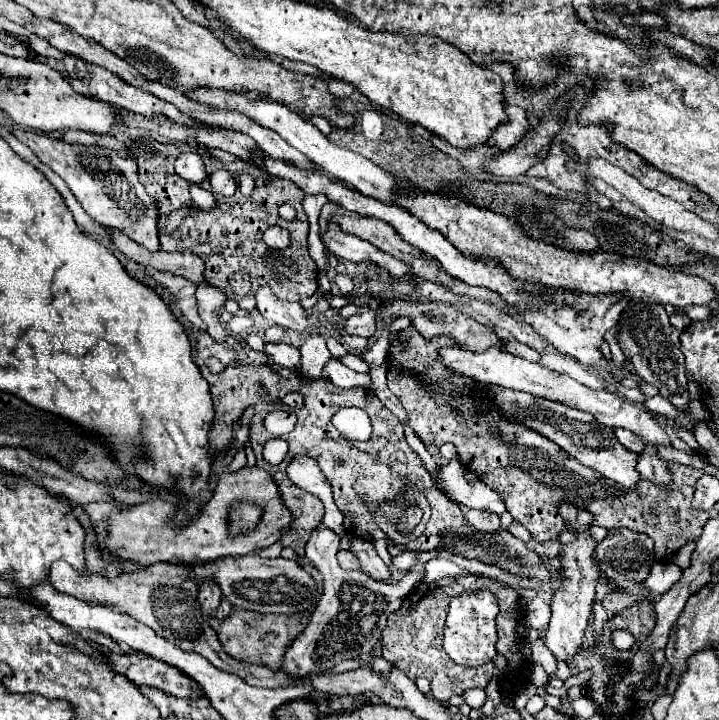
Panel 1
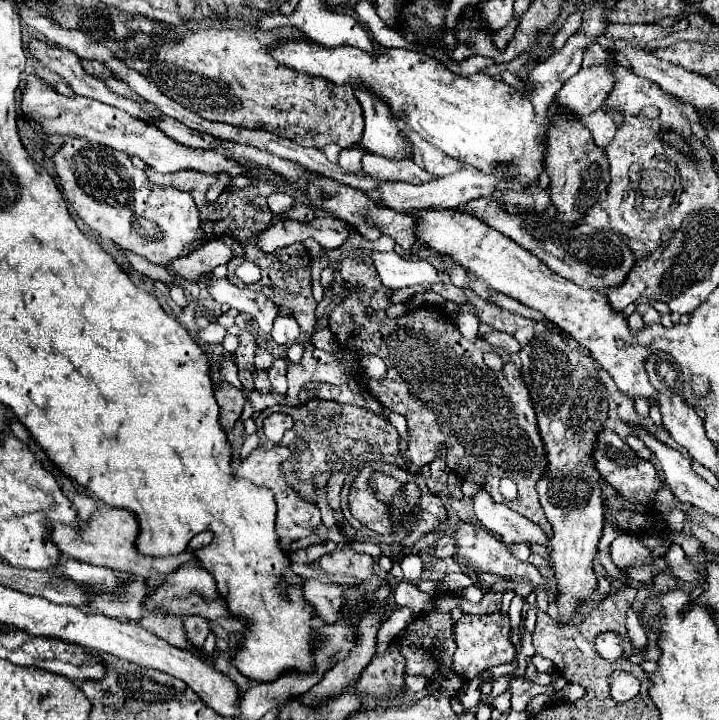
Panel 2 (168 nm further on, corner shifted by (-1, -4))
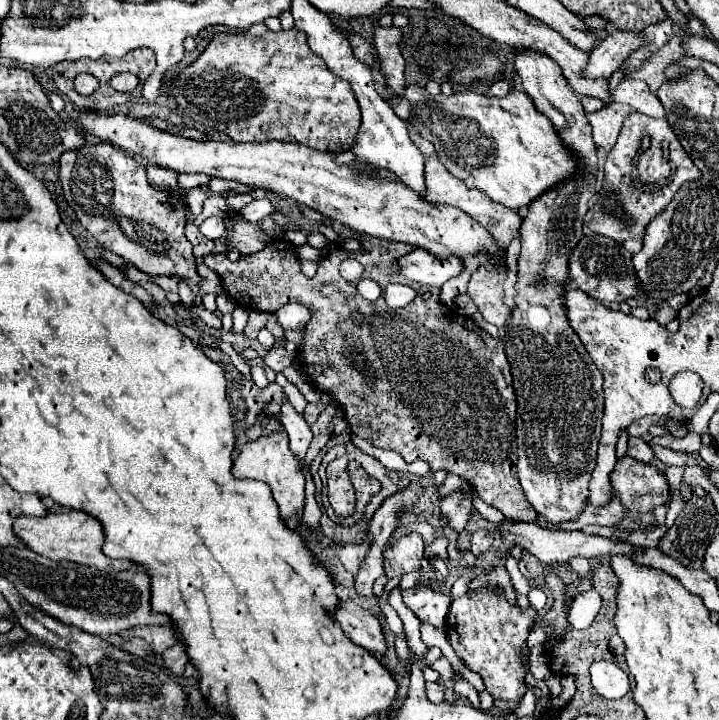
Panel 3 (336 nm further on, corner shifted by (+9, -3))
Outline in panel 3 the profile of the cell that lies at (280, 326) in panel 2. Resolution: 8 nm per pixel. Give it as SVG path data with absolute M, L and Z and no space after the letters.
M288 303L276 311L276 317L284 329L302 331L306 327L306 323L312 319L312 311L300 303Z

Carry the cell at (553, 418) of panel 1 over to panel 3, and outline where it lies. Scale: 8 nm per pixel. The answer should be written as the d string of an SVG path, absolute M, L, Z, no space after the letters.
M624 457L616 463L616 467L610 475L610 483L612 483L616 495L620 497L622 505L634 513L650 513L654 507L666 505L670 501L670 485L668 485L664 471L660 471L656 465L642 463L632 457Z

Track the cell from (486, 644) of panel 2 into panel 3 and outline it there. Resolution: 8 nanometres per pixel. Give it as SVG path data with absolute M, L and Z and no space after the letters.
M490 585L468 591L466 595L452 601L450 613L446 617L446 631L456 655L468 669L482 675L486 691L494 699L518 701L526 691L526 639L534 627L534 621L536 609L520 609L518 605L510 605L504 589Z

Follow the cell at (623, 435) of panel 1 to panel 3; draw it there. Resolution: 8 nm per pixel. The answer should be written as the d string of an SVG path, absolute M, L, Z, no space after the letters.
M630 437L628 439L628 455L638 459L638 461L642 461L642 463L650 463L654 459L652 447L640 437Z

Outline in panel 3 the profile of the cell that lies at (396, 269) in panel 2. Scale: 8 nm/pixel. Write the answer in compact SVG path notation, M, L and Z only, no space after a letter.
M420 247L410 255L398 259L398 265L400 265L400 273L406 279L430 287L442 287L448 279L460 275L460 271L464 269L462 259L456 259L456 255L450 255L448 259L440 261L436 259L436 255L428 251L420 251Z

